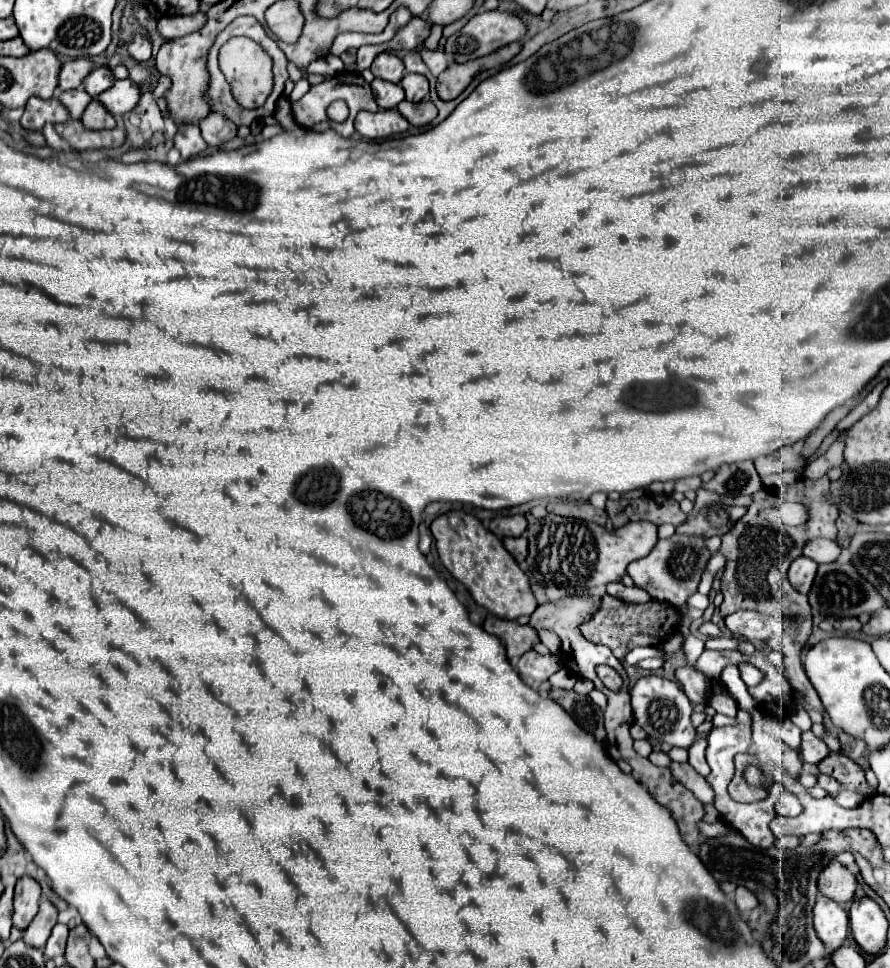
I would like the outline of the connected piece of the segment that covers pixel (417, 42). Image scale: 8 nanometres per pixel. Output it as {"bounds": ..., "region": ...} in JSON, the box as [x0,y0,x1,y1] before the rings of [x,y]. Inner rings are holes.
{"bounds":[386,18,432,50],"region":[[[412,18],[406,28],[402,28],[396,38],[392,40],[392,44],[386,44],[386,50],[416,50],[424,44],[426,36],[430,36],[432,32],[432,22],[420,20],[420,18]]]}

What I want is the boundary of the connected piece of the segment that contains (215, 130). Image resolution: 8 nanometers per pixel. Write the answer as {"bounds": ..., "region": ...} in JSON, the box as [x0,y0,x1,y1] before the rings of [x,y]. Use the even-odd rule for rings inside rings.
{"bounds":[200,114,236,148],"region":[[[208,114],[208,118],[200,122],[200,130],[210,148],[220,148],[224,142],[236,138],[236,126],[226,118],[220,118],[220,114]]]}

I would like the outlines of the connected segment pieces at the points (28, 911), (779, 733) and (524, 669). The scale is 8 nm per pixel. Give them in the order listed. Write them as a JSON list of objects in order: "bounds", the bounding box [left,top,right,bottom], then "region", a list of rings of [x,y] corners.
[{"bounds":[14,876,40,930],"region":[[[22,876],[16,882],[16,892],[14,892],[14,926],[18,930],[26,930],[34,916],[38,914],[38,898],[40,898],[40,884],[30,878]]]},{"bounds":[774,718,800,748],"region":[[[790,718],[780,719],[780,724],[776,724],[774,726],[774,736],[778,738],[778,740],[782,740],[785,744],[788,744],[790,748],[800,748],[800,728],[798,726],[794,726],[792,722],[790,722]]]},{"bounds":[518,650,562,686],"region":[[[530,650],[528,654],[522,654],[520,662],[518,662],[520,677],[530,686],[540,685],[560,668],[562,668],[562,662],[558,656],[550,656],[550,654],[542,656],[534,650]]]}]

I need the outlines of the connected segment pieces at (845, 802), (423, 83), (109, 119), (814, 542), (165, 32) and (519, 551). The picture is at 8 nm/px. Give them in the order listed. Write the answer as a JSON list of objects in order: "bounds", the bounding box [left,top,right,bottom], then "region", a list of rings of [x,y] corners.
[{"bounds":[836,788,864,808],"region":[[[844,788],[844,790],[836,796],[836,802],[838,802],[840,806],[844,806],[844,808],[856,808],[862,800],[864,800],[864,798],[862,798],[858,792],[850,790],[850,788]]]},{"bounds":[400,74,428,102],"region":[[[406,74],[400,84],[406,90],[406,100],[408,102],[422,102],[428,96],[428,80],[426,80],[426,76]]]},{"bounds":[80,100,116,130],"region":[[[92,100],[92,102],[86,106],[84,114],[80,116],[80,122],[82,122],[82,126],[84,126],[86,130],[106,130],[106,128],[114,128],[114,126],[116,126],[114,116],[108,114],[108,112],[100,106],[100,102],[96,102],[96,100]]]},{"bounds":[804,538,840,564],"region":[[[812,538],[812,540],[804,546],[804,556],[816,560],[818,564],[836,562],[838,556],[840,556],[840,546],[836,544],[836,540],[828,540],[828,538]]]},{"bounds":[158,12,204,40],"region":[[[198,12],[192,16],[176,16],[158,18],[158,32],[164,40],[172,40],[176,36],[184,36],[198,31],[204,25],[204,14]]]},{"bounds":[504,536,528,562],"region":[[[524,536],[518,538],[504,538],[504,548],[516,558],[516,562],[522,562],[528,554],[528,540]]]}]

